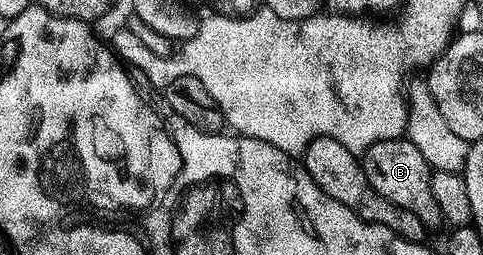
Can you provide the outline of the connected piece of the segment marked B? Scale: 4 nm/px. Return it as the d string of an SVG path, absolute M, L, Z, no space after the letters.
M407 137L391 138L374 144L364 151L362 165L366 172L366 180L370 180L378 196L398 204L398 208L414 212L414 216L418 216L418 220L422 220L422 224L426 227L435 228L436 225L441 225L438 204L434 201L434 192L430 192L433 169Z

